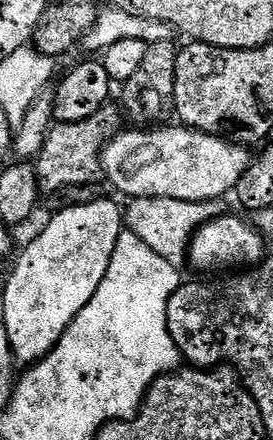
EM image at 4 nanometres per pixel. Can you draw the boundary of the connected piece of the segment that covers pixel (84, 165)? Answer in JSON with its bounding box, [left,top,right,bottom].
[35,103,123,194]

